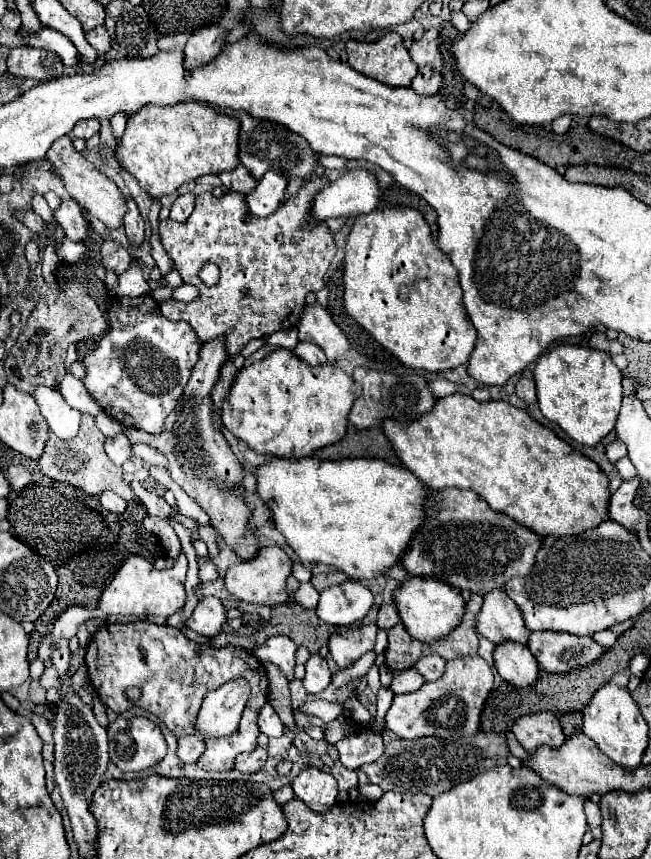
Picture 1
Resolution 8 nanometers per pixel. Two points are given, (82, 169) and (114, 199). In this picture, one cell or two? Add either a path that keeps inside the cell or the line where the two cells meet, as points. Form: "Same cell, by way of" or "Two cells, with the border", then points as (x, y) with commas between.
Same cell, by way of (111, 201)

